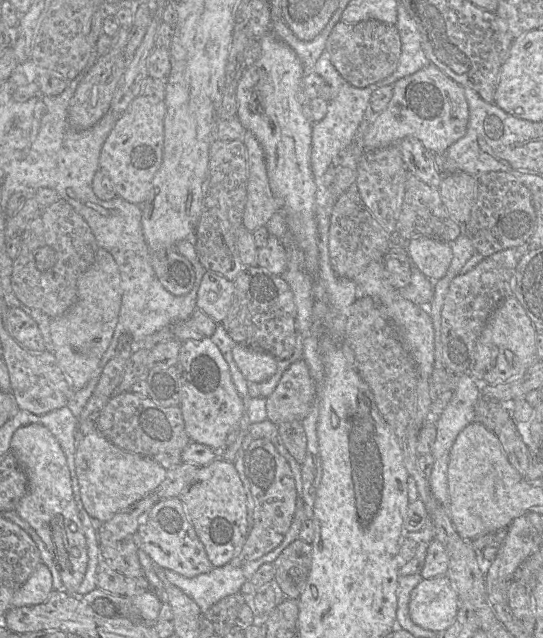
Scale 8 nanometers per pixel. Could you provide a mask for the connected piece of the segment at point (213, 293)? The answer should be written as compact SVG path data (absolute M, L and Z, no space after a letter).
M206 271L197 293L196 307L216 323L222 323L231 306L233 291L233 282L215 272Z

